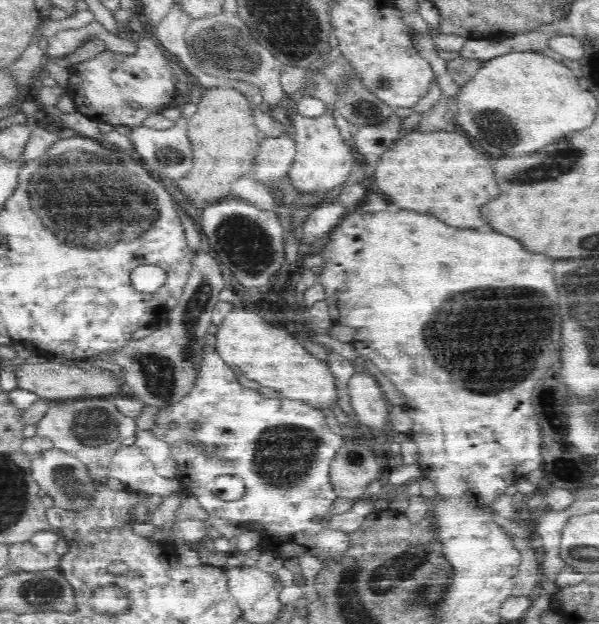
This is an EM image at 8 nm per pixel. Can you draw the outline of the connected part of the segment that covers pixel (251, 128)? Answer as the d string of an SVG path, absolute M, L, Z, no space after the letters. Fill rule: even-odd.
M234 86L207 88L197 103L197 111L190 118L184 118L187 136L192 148L192 169L183 177L174 180L180 191L192 201L192 205L205 208L214 203L212 199L233 197L226 191L228 185L239 177L252 172L253 161L257 155L261 139L259 129L253 120L253 108L247 97ZM208 189L216 189L216 193L208 193Z

